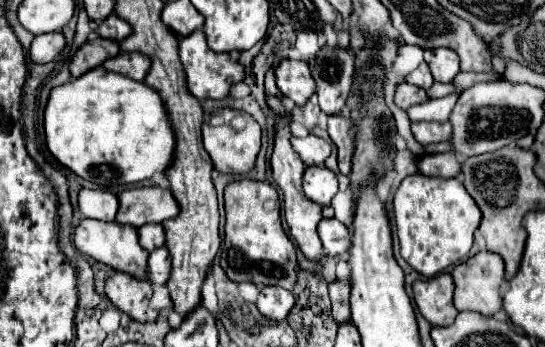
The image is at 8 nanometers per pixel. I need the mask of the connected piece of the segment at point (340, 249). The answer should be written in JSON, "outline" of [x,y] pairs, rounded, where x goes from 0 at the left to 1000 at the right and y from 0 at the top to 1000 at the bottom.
{"outline":[[[593,628],[585,640],[585,686],[600,738],[622,738],[644,715],[640,663],[618,628]]]}

